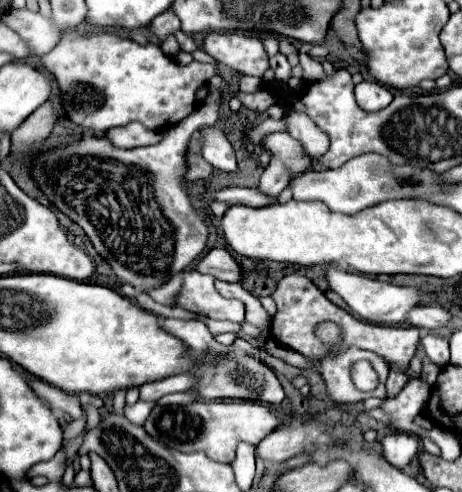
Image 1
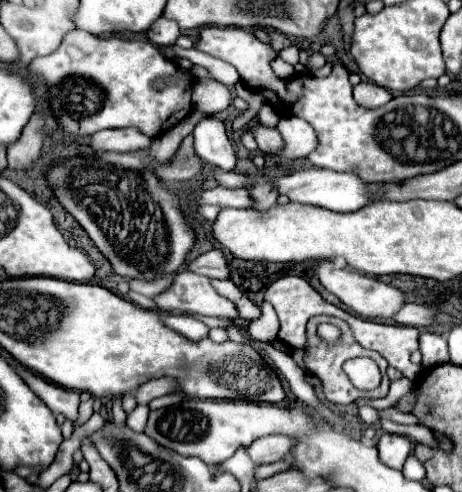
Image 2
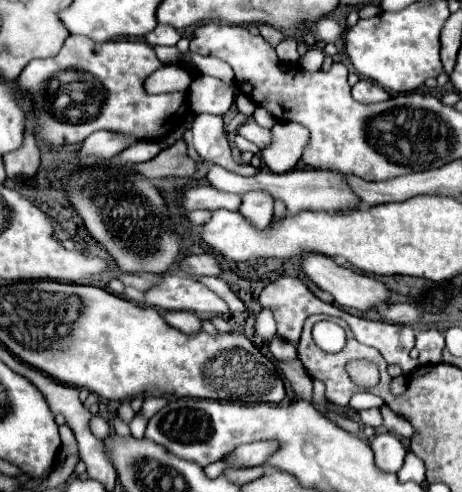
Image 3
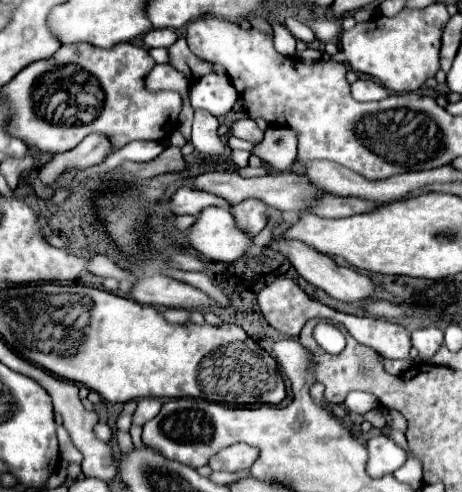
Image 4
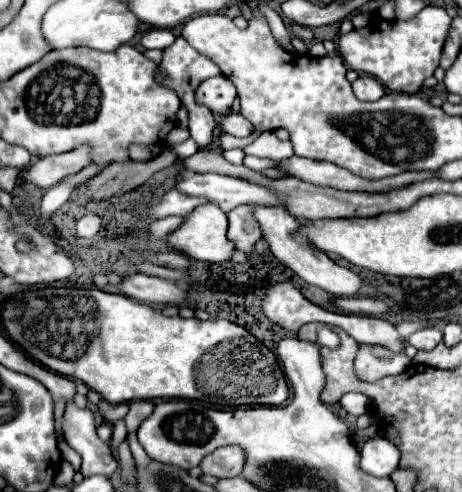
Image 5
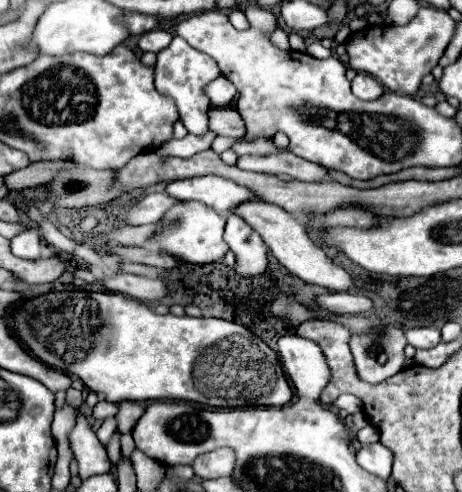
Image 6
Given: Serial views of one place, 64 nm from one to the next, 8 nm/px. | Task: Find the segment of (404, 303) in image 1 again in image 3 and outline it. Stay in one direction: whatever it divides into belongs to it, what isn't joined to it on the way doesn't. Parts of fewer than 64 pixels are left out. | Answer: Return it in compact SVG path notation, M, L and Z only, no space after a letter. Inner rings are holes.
M304 252L300 256L300 266L304 270L304 274L322 290L330 292L334 296L334 302L340 304L340 306L346 306L346 308L356 308L360 312L366 312L366 310L372 310L372 308L382 308L384 304L388 304L388 296L390 296L390 290L378 282L376 278L368 276L368 274L362 274L362 272L354 272L350 268L342 268L338 266L332 258L328 256L322 256L322 254L314 254L314 252Z

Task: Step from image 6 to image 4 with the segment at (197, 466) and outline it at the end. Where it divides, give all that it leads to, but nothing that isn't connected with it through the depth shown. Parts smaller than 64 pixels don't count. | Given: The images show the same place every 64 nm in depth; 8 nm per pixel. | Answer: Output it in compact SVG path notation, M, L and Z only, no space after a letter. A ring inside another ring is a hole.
M234 444L214 454L208 466L212 468L212 472L242 472L252 466L252 460L256 460L256 448L250 448L246 444Z

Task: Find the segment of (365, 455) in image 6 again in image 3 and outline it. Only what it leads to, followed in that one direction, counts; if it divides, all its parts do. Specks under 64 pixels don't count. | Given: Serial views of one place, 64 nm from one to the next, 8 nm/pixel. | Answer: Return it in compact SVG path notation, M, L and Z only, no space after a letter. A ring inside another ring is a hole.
M390 432L378 434L378 436L374 436L370 446L374 450L376 468L380 468L382 472L398 472L402 468L406 448L394 434L390 434Z

